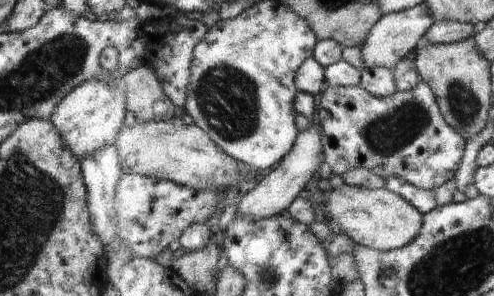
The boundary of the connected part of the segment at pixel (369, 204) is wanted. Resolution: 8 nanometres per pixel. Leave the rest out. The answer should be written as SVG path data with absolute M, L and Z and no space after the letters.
M343 183L323 193L325 203L319 210L323 220L333 220L350 240L356 244L382 252L408 246L421 234L424 217L408 201L387 188L368 190Z

